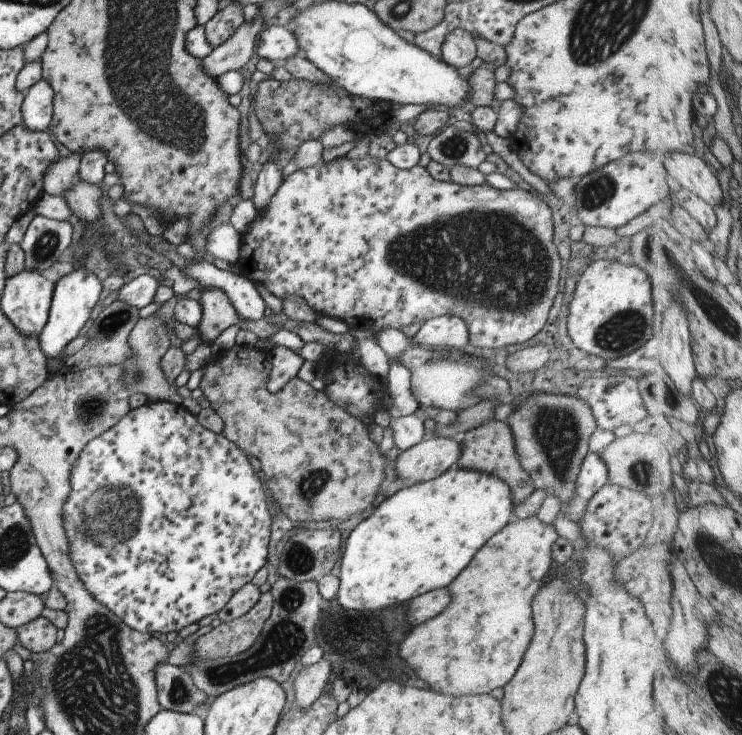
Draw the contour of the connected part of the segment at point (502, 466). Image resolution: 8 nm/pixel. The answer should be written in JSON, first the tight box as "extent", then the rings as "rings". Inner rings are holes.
{"extent":[455,419,534,507],"rings":[[[495,419],[481,422],[479,426],[467,430],[459,442],[461,442],[463,448],[461,448],[461,454],[459,454],[457,462],[455,462],[457,468],[477,470],[477,472],[485,472],[485,474],[493,474],[495,478],[501,478],[509,486],[513,507],[534,491],[529,475],[521,468],[519,459],[515,454],[513,437],[507,423]]]}

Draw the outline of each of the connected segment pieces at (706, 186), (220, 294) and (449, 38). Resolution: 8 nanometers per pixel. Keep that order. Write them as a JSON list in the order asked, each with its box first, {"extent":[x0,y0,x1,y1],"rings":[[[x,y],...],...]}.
[{"extent":[667,152,725,206],"rings":[[[673,152],[669,154],[667,168],[669,179],[676,187],[694,192],[713,206],[725,204],[725,192],[700,153]]]},{"extent":[196,286,241,343],"rings":[[[209,286],[201,290],[198,303],[201,306],[201,320],[196,329],[205,342],[213,343],[225,328],[241,322],[225,293],[217,287]]]},{"extent":[440,29,475,68],"rings":[[[453,29],[445,34],[440,54],[443,62],[448,62],[453,68],[467,66],[475,58],[475,42],[466,30]]]}]

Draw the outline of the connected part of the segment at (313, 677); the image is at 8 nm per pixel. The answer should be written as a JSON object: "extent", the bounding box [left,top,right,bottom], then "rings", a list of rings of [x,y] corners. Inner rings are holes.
{"extent":[293,658,330,710],"rings":[[[321,658],[315,664],[302,666],[293,682],[294,688],[294,705],[301,710],[307,710],[327,684],[330,671],[329,662]]]}

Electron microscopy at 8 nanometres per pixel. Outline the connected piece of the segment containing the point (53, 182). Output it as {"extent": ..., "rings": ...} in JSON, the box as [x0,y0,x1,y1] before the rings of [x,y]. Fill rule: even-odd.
{"extent":[43,153,82,196],"rings":[[[71,153],[69,156],[59,157],[57,162],[51,162],[45,170],[43,191],[52,196],[63,196],[69,186],[73,186],[73,179],[82,154]]]}

